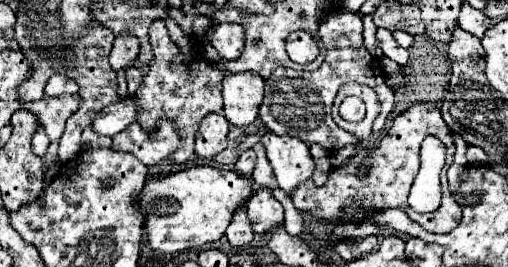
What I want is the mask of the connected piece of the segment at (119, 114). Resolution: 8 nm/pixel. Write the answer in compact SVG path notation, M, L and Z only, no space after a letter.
M134 96L126 100L118 100L116 104L100 110L92 120L92 130L100 136L114 136L122 132L126 126L136 122L136 100Z

